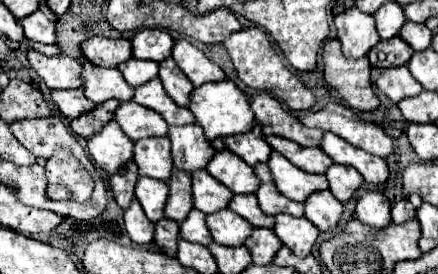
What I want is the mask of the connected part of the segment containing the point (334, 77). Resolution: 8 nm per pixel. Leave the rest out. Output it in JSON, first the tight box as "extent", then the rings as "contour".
{"extent":[323,40,379,112],"contour":[[[327,40],[323,46],[323,62],[327,84],[335,88],[351,108],[363,112],[379,106],[379,98],[369,82],[371,64],[367,58],[345,58],[341,42]]]}

